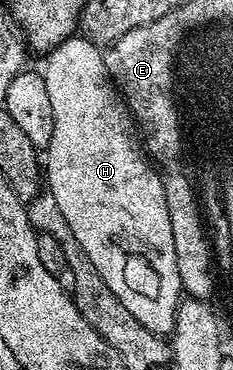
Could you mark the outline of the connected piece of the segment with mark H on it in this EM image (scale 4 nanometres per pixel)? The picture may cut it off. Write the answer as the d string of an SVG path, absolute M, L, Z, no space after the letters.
M81 35L63 40L45 57L42 75L50 97L52 130L44 152L44 178L79 248L131 316L159 336L169 335L183 295L163 177L150 167L138 128L106 70L103 51Z

